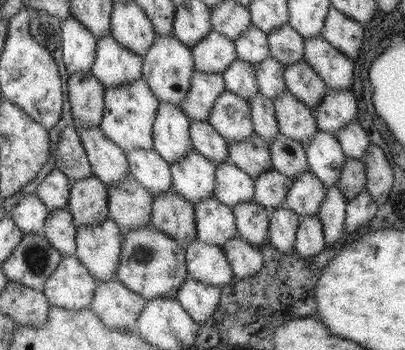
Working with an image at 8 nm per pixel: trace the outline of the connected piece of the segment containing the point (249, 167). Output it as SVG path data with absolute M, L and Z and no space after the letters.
M256 133L244 141L229 143L229 146L229 161L248 173L252 180L260 176L262 171L274 168L269 144Z

